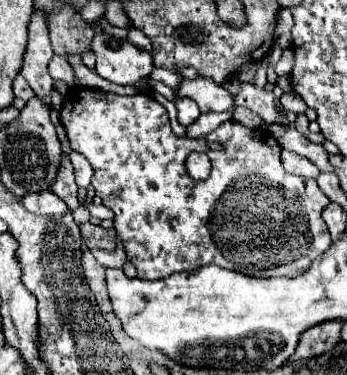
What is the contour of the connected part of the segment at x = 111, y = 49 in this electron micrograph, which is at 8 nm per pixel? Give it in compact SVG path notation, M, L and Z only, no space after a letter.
M105 31L95 33L91 49L97 57L97 73L119 85L135 85L153 69L151 53Z

